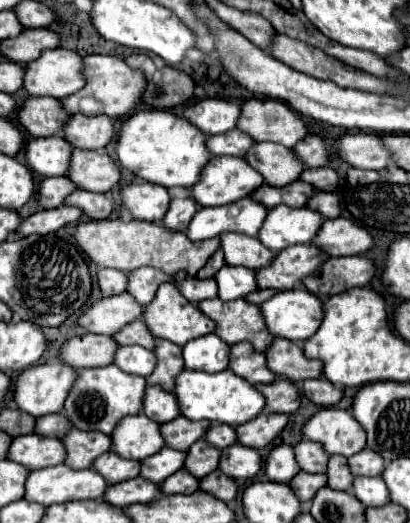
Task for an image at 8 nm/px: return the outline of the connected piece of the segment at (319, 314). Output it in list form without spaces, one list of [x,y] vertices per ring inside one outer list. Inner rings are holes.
[[[307,289],[275,293],[261,305],[261,311],[267,329],[289,341],[307,341],[323,321],[323,301]]]

